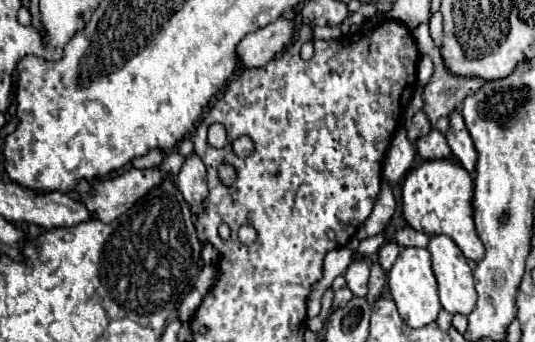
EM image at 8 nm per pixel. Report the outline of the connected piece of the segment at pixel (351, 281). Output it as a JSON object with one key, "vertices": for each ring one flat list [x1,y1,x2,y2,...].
{"vertices":[[353,261,345,273,343,273,347,287,353,291,353,295,365,297,367,295,367,283,369,283,369,265,365,261]]}

